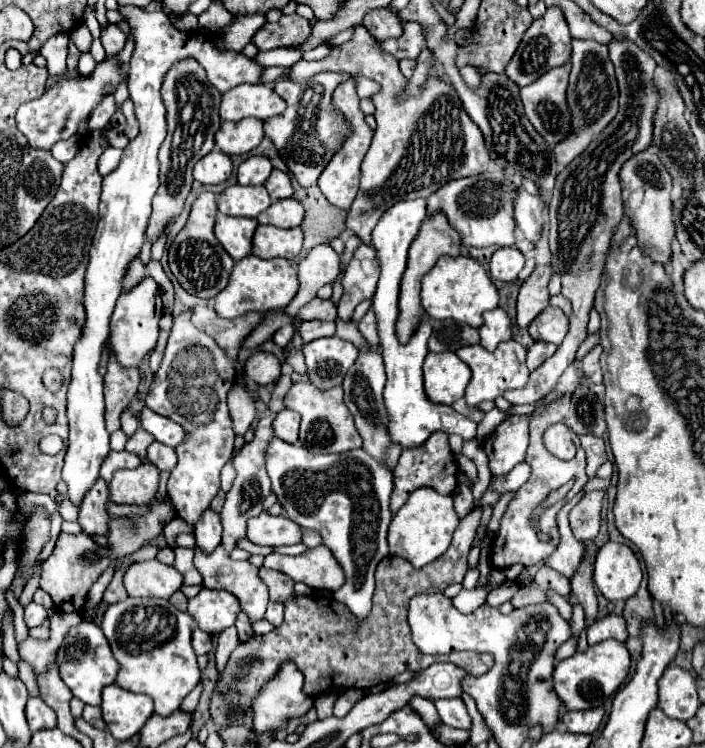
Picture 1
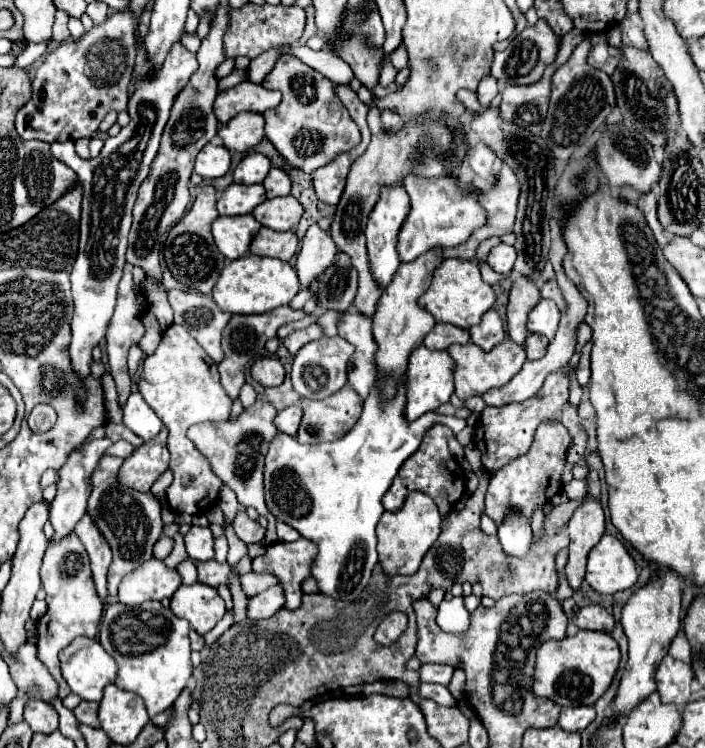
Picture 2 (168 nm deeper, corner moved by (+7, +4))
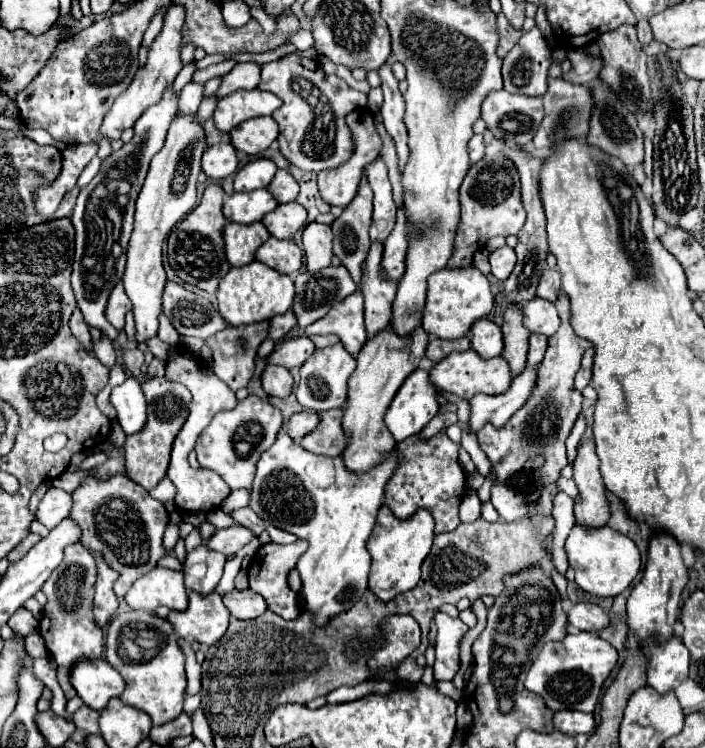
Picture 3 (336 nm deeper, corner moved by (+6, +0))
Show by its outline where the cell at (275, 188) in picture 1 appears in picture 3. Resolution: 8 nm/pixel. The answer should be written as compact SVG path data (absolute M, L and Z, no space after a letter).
M278 170L278 174L274 176L274 182L270 182L268 190L270 190L270 194L274 194L274 198L278 202L292 202L292 200L296 200L296 196L300 192L298 182L286 170Z

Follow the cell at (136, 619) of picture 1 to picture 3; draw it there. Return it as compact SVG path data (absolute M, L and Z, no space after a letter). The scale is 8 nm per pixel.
M132 610L118 614L108 626L106 638L106 660L126 682L126 690L120 700L146 712L154 726L176 720L182 714L186 674L184 674L184 654L176 646L176 634L168 620L158 618L144 610Z

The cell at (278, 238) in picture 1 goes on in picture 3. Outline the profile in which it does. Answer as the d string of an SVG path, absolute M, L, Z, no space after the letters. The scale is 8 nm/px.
M270 236L268 242L258 248L256 260L280 274L294 274L302 268L302 250L294 244L294 240L278 240Z

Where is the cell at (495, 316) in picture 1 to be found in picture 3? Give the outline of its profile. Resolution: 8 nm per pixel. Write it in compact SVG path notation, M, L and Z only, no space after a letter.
M478 320L474 322L470 330L470 342L472 348L482 356L482 358L494 358L500 356L504 350L502 344L502 332L500 328L490 322L490 320Z

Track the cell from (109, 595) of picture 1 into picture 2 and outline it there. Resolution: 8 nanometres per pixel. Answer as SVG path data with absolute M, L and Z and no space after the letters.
M103 456L99 462L99 468L95 470L91 482L93 490L89 496L89 506L87 512L95 520L97 528L101 534L109 540L111 550L113 550L113 562L109 566L107 574L107 590L109 598L117 598L117 586L121 578L129 572L141 566L145 560L153 558L153 544L159 540L163 532L163 522L161 522L161 504L155 496L151 494L141 494L135 490L129 490L117 482L117 472L123 464L123 458L117 456Z

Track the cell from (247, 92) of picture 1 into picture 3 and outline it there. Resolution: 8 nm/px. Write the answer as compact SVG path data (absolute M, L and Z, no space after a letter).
M258 88L236 90L234 94L228 94L226 98L218 100L212 118L220 132L230 132L244 120L272 114L280 104L282 100L272 92L264 92Z

